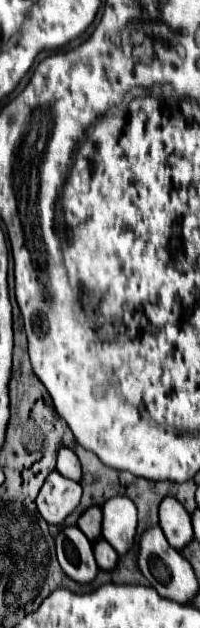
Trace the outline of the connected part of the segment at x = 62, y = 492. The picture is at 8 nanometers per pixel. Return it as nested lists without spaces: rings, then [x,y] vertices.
[[[51,471],[39,491],[37,509],[47,523],[59,525],[79,505],[79,499],[81,485],[77,481],[65,479],[57,471]]]

